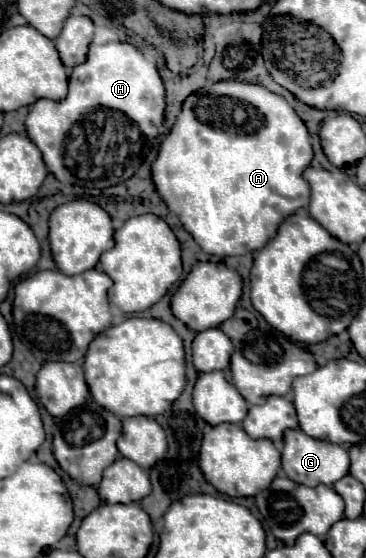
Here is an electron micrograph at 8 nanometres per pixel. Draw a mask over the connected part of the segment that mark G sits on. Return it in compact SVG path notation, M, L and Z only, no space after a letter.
M296 428L296 430L288 430L288 434L284 434L282 468L288 478L292 478L294 482L298 482L302 486L318 486L318 484L332 486L334 482L338 482L340 478L344 478L348 474L350 462L348 462L348 452L344 446L316 440L308 434L304 434L300 428Z

